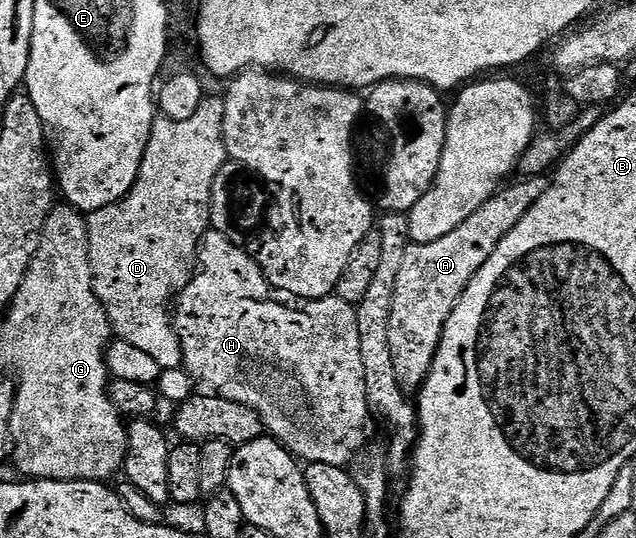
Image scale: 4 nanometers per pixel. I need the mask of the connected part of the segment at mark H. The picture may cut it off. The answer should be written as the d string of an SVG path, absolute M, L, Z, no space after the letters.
M213 230L207 231L202 238L202 247L198 254L200 267L188 282L183 292L178 293L176 303L172 308L174 327L178 329L180 346L182 347L182 362L185 371L193 377L199 385L207 384L207 389L213 390L225 400L240 402L256 414L260 414L263 427L273 439L284 445L299 461L306 464L327 464L337 468L346 468L363 451L362 443L366 440L366 423L371 423L372 413L368 402L368 386L364 382L364 361L360 355L360 326L358 325L358 309L355 305L341 300L336 294L326 296L322 300L309 301L310 312L293 312L274 300L266 300L272 295L272 289L262 267L253 255L246 253L247 249L240 244L234 244L224 234Z

